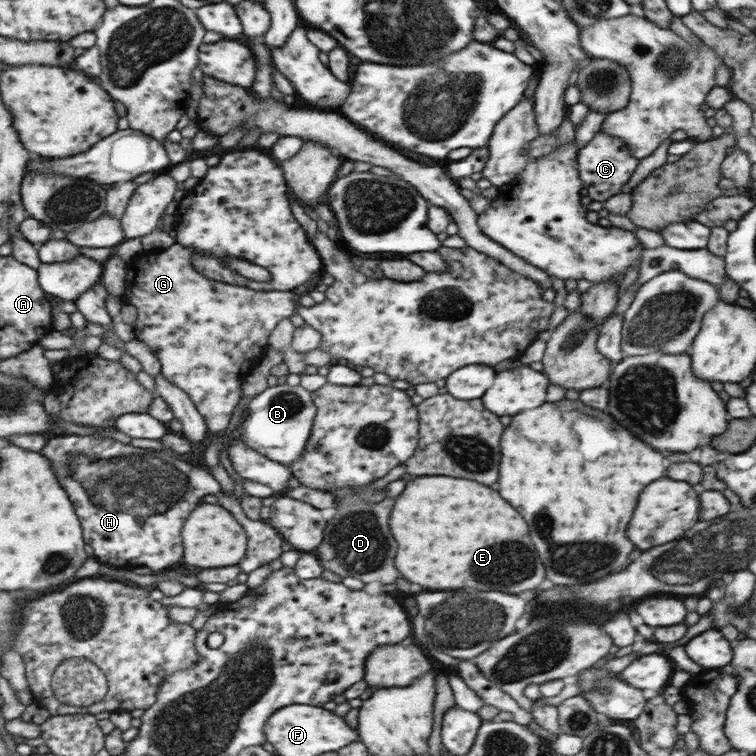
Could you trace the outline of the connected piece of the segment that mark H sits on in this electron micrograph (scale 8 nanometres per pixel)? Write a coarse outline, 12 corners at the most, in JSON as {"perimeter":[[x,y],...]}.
{"perimeter":[[43,450],[100,563],[167,570],[221,484],[167,451]]}

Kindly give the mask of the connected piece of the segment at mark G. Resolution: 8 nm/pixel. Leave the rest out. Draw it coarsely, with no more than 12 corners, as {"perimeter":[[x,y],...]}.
{"perimeter":[[193,250],[126,266],[134,332],[223,434],[292,291],[215,282]]}

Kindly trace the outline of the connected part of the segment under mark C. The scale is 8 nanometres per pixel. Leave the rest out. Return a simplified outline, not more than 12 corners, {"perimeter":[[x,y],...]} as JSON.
{"perimeter":[[597,132],[579,150],[585,194],[601,203],[621,192],[638,160]]}

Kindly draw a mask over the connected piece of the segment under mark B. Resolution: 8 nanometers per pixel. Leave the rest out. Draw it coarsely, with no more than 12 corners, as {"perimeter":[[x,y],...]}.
{"perimeter":[[282,380],[247,401],[240,438],[289,467],[316,414]]}

